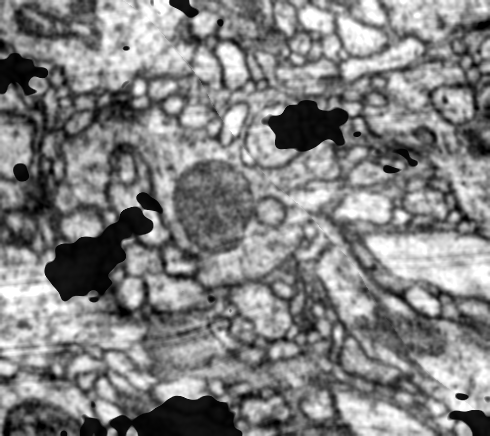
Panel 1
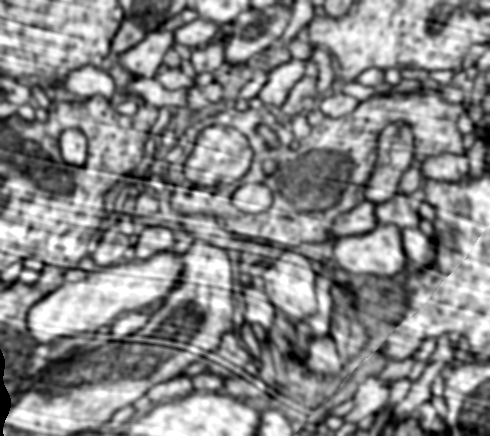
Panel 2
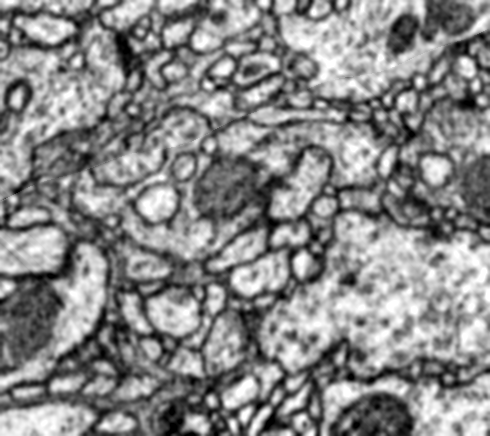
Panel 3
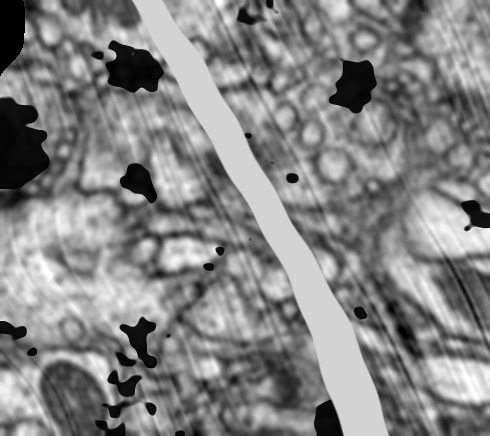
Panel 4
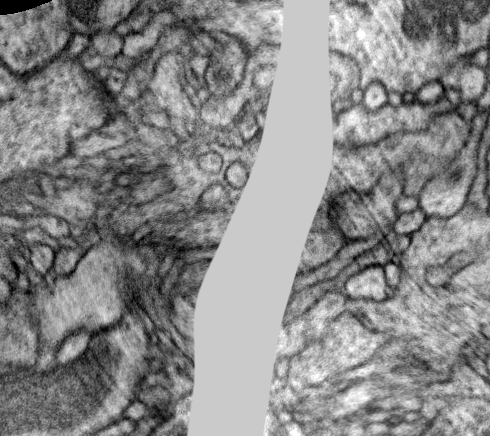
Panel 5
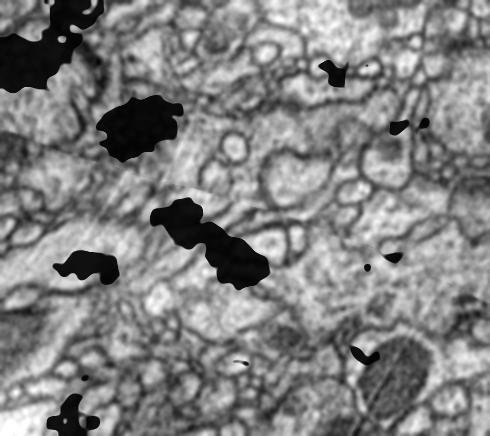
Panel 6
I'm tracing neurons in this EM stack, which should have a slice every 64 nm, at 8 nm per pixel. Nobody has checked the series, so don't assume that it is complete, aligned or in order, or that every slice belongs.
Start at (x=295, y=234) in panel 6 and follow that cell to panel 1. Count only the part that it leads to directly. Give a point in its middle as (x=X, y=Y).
(x=131, y=294)

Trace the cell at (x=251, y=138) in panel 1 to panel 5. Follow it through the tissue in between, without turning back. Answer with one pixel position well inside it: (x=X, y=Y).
(x=151, y=188)

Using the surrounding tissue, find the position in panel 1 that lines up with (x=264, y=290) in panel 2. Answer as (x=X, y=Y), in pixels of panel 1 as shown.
(x=294, y=308)

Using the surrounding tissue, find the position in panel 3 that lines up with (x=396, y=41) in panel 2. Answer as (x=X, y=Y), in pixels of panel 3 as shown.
(x=366, y=55)

